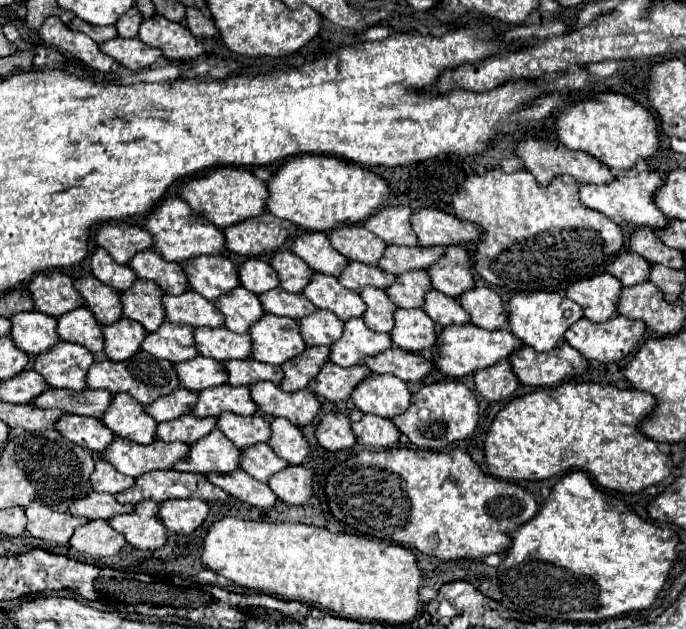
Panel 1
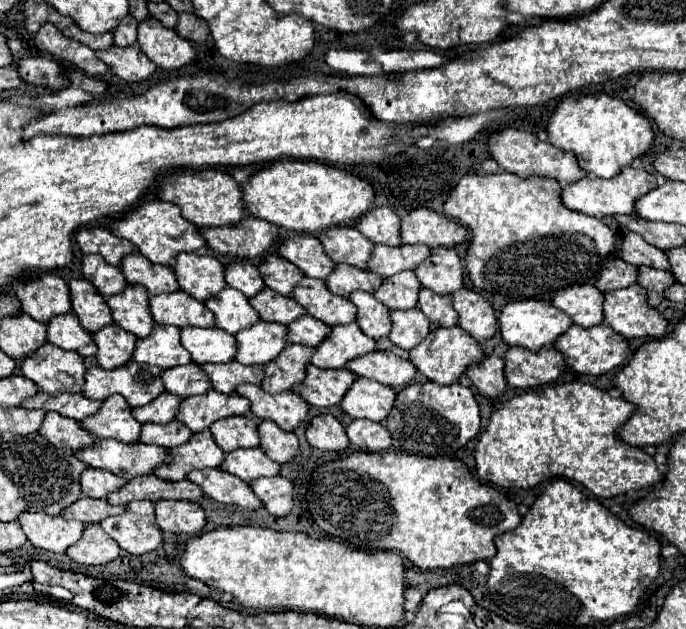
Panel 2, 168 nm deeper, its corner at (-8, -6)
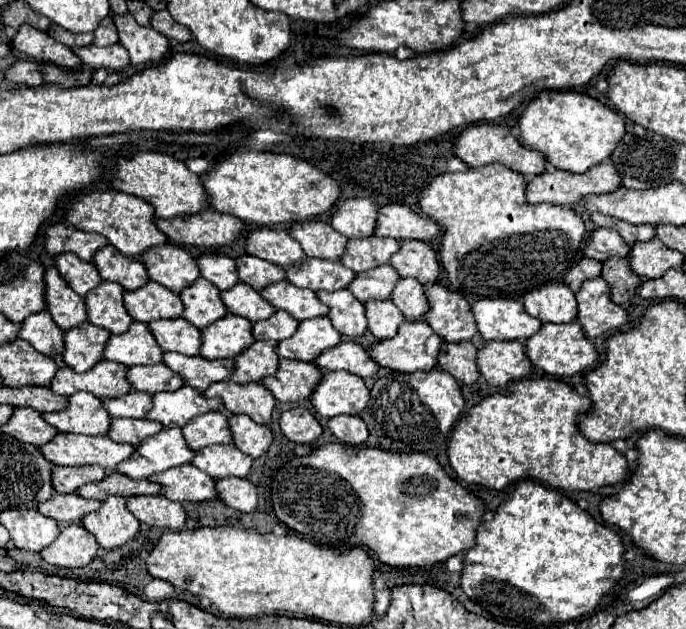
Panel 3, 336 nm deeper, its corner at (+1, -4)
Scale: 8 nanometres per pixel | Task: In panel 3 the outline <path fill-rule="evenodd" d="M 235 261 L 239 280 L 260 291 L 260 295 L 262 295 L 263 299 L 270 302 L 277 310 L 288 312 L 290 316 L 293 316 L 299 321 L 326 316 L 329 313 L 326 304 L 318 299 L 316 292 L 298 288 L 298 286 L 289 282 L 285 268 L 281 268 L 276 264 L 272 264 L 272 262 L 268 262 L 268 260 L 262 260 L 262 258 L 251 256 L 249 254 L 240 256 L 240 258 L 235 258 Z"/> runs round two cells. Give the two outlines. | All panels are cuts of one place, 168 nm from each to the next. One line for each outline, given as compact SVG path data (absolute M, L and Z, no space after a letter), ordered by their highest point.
M247 254L235 258L235 261L239 280L258 291L263 290L270 284L287 280L286 269L272 264L268 260Z
M288 279L266 286L260 291L260 295L277 310L288 312L299 321L326 316L329 313L326 304L318 299L316 292L298 288Z

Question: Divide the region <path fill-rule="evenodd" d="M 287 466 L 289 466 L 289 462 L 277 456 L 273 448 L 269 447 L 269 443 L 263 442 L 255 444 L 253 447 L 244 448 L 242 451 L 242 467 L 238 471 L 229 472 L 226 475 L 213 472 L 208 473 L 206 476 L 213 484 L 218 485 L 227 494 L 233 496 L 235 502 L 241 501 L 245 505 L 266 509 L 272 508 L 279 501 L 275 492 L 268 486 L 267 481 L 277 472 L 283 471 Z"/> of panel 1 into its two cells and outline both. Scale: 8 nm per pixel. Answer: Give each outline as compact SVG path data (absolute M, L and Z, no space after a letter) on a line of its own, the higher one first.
M269 443L255 444L242 451L242 467L240 469L259 482L267 483L271 476L283 471L287 466L289 466L289 462L277 456L273 448L269 447Z
M241 469L226 475L213 472L206 476L213 484L218 485L227 494L233 496L235 502L241 501L245 505L266 509L272 508L279 501L267 483L259 482Z

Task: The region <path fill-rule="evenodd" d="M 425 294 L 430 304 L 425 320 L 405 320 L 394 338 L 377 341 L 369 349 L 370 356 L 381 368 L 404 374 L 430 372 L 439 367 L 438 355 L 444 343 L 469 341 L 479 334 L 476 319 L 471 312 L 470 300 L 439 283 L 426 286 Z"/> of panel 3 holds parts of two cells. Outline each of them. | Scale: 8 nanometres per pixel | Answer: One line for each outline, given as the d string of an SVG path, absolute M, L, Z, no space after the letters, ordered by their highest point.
M439 283L426 286L425 294L430 304L425 321L445 343L469 341L479 334L470 300Z
M405 320L394 338L375 342L369 349L369 354L383 369L395 370L395 372L404 374L412 374L416 371L430 372L439 367L438 355L442 351L444 343L445 340L442 339L442 336L436 334L425 320Z

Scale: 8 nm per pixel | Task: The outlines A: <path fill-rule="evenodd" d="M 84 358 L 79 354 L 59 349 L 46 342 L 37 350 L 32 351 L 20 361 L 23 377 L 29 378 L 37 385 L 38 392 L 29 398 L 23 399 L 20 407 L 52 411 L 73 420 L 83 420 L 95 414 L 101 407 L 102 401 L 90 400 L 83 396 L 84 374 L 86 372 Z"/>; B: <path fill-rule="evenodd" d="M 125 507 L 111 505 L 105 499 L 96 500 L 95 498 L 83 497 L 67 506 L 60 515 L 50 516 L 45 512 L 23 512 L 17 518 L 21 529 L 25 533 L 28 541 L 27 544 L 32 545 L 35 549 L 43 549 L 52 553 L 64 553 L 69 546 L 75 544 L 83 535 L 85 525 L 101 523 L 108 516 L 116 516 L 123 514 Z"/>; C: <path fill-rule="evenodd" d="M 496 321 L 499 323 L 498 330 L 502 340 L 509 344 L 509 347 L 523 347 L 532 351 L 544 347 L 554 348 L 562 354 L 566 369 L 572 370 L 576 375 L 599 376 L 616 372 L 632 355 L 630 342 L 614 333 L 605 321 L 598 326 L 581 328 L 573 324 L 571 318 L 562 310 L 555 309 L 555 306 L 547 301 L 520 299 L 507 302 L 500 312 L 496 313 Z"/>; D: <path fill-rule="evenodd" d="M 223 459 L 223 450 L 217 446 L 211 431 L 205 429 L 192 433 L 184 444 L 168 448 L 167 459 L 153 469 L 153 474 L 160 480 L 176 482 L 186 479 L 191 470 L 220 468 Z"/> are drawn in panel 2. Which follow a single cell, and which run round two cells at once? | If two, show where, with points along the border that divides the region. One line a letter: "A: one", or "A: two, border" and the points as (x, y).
A: two, border (38, 391), (47, 393), (64, 391), (81, 393)
B: two, border (59, 515), (67, 519), (78, 520), (84, 525)
C: two, border (573, 324), (554, 341), (552, 347)
D: one

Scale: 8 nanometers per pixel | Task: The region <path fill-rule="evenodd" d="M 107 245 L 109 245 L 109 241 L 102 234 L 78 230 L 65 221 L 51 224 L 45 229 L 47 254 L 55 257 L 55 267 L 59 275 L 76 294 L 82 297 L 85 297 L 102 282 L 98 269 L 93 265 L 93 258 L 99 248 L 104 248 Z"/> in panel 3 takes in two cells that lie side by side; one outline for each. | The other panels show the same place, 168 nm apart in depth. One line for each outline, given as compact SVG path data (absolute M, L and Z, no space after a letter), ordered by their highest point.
M65 221L51 224L45 229L45 248L47 254L53 257L69 252L93 263L95 252L107 245L109 241L102 234L78 230Z
M66 252L55 256L55 267L70 288L82 297L102 282L102 277L99 276L98 269L93 263L81 260L74 253Z

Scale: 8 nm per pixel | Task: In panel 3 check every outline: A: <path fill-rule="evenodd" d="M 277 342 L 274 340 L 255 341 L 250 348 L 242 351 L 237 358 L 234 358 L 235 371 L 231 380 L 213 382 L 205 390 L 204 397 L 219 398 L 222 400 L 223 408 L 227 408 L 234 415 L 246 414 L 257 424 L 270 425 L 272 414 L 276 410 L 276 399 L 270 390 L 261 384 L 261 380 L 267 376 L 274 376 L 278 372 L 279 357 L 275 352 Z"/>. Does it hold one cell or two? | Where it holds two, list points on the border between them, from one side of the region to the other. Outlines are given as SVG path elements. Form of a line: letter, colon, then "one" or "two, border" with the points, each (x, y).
A: two, border (231, 380), (238, 383), (260, 383)

